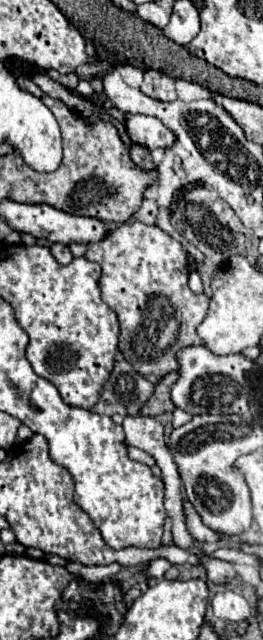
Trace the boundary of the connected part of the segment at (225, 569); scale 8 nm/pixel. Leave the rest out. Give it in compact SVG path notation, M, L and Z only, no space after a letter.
M204 558L202 560L202 566L206 568L206 574L208 574L208 580L216 582L216 584L222 584L230 578L236 576L234 568L230 562L222 562L222 560L212 560L212 558Z

